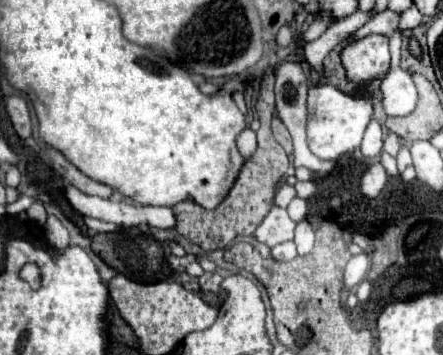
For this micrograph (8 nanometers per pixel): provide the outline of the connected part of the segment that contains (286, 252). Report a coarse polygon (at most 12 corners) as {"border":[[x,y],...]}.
{"border":[[295,242],[271,248],[275,260],[293,260],[297,256]]}

